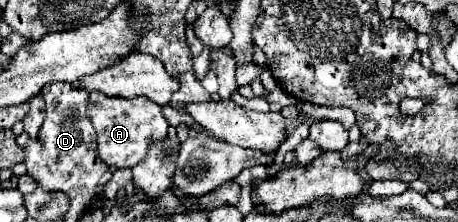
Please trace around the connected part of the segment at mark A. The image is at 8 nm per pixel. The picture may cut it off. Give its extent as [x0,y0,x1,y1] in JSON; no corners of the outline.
[87,91,169,167]

